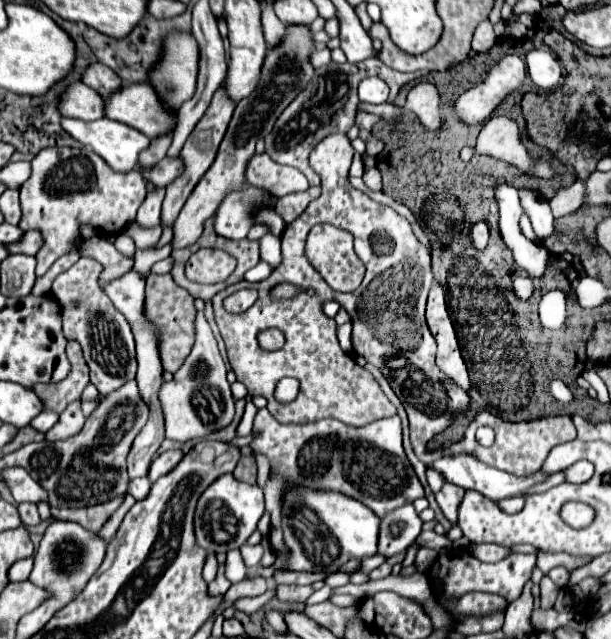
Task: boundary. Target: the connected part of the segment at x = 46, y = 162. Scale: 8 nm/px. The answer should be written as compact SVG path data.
M48 147L42 149L30 165L32 175L20 187L22 219L18 227L22 231L34 229L42 233L44 245L36 253L36 277L42 277L58 257L72 251L76 241L82 237L82 225L90 225L92 229L108 237L120 235L126 229L126 225L136 219L136 211L148 195L146 181L140 171L116 173L100 155L96 155L88 147Z

